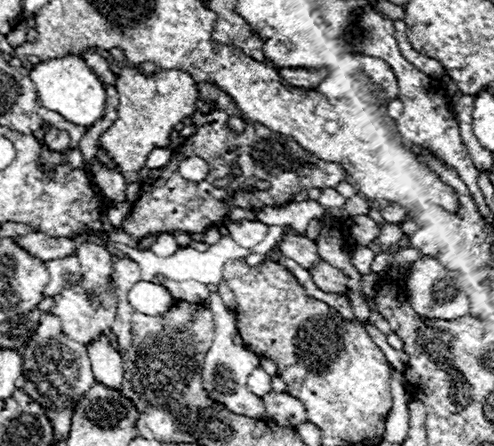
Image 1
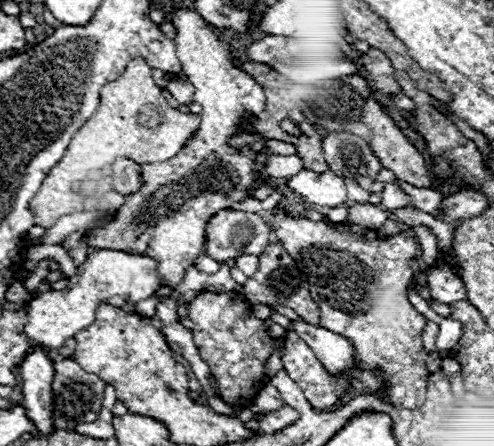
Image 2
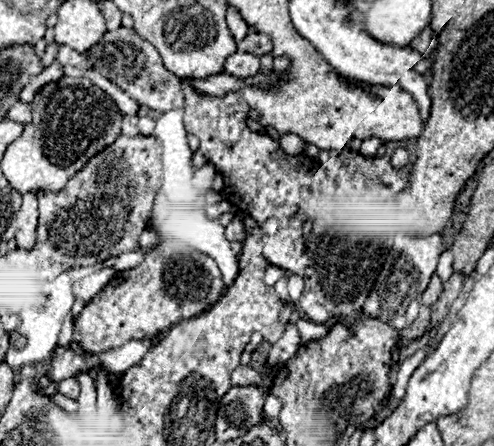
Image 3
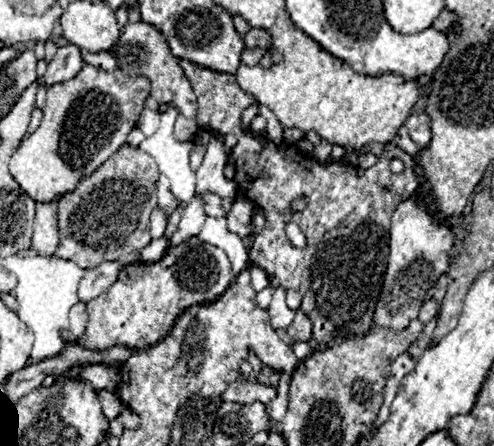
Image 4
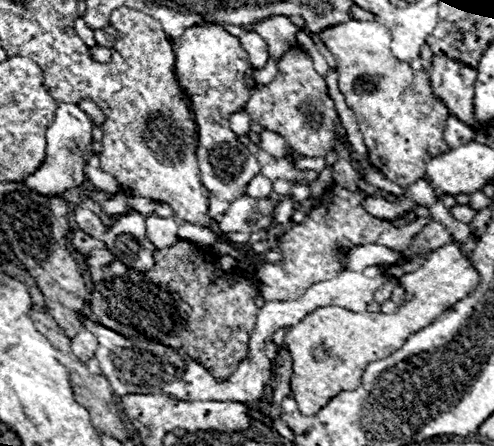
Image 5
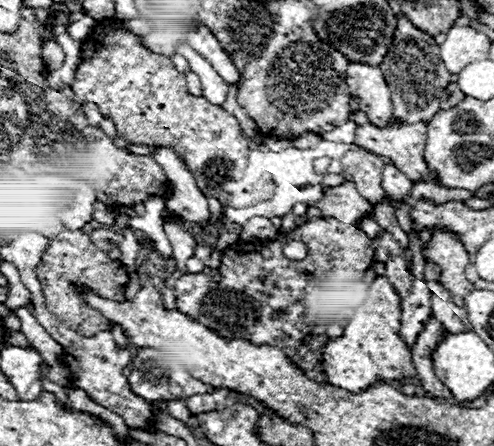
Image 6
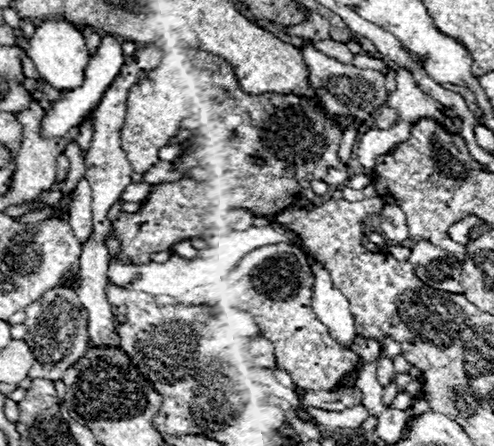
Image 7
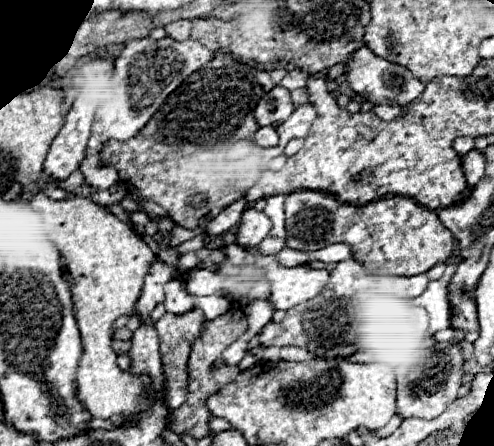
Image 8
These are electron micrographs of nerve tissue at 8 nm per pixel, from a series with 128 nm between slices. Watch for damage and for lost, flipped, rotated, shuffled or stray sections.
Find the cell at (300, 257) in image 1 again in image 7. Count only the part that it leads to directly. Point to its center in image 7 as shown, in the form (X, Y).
(332, 308)

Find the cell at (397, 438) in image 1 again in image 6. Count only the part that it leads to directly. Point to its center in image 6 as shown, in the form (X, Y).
(77, 29)

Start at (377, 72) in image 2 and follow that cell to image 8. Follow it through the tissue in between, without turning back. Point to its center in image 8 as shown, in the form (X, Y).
(180, 31)

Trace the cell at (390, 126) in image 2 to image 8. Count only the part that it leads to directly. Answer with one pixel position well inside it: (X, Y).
(182, 152)

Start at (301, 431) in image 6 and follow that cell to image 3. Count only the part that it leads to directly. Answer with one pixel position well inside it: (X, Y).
(489, 201)

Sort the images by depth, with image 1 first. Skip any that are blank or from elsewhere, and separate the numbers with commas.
1, 6, 7, 3, 4, 8, 5, 2

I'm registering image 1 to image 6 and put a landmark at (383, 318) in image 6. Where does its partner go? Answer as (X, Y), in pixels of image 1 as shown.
(139, 127)

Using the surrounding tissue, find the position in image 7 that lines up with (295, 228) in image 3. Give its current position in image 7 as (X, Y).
(266, 178)

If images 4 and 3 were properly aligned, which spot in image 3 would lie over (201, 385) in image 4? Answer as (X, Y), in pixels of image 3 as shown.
(206, 374)

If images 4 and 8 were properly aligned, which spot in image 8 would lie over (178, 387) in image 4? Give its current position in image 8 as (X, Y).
(409, 149)

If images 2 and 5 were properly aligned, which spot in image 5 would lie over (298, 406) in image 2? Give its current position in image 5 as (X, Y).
(240, 33)

